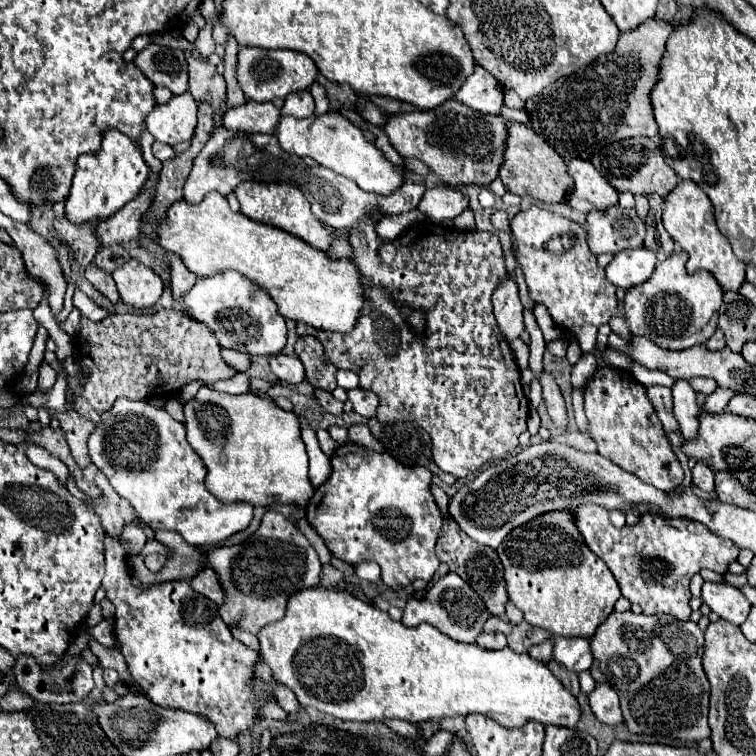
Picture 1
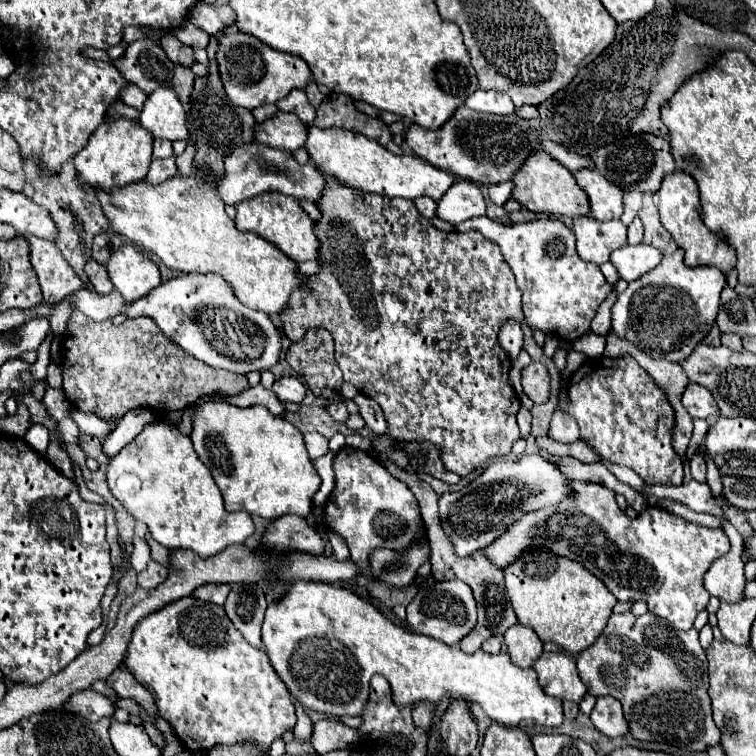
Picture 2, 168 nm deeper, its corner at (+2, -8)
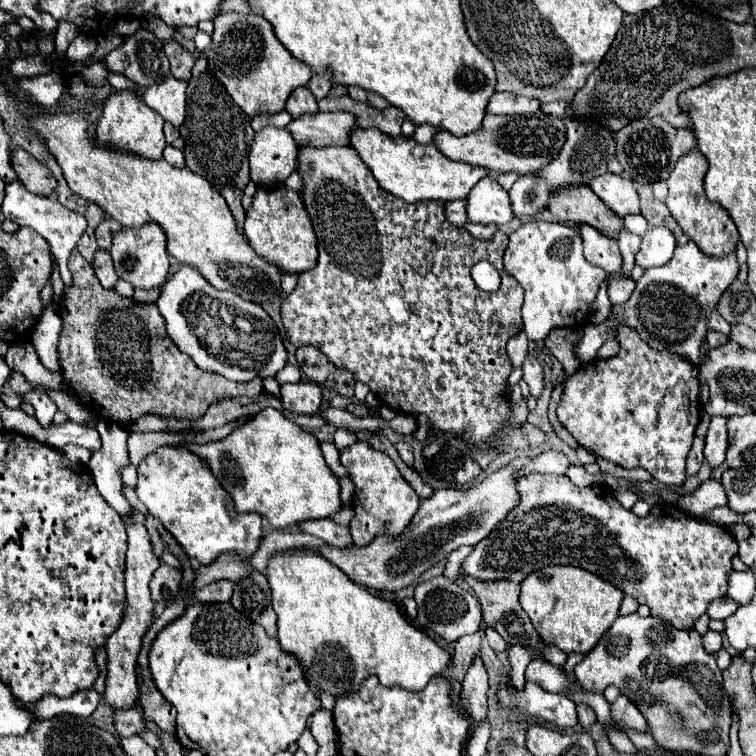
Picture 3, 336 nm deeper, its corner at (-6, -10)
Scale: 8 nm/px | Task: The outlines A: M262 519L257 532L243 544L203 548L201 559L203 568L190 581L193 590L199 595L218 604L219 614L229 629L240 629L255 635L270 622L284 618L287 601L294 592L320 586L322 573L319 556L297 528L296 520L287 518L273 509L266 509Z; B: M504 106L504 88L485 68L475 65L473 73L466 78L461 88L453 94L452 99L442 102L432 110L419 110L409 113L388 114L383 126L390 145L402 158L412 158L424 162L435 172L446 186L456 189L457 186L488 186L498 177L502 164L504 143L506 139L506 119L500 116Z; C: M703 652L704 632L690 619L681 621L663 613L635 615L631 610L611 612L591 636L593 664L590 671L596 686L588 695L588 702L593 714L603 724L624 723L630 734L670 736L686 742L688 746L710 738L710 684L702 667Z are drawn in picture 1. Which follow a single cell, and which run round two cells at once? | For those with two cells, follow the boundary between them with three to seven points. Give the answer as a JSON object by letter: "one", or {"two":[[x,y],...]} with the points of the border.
{"A":{"two":[[203,566],[208,565],[210,567],[216,574],[222,588],[223,600],[219,605]]},"B":{"two":[[452,99],[456,99],[478,112],[498,114]]},"C":{"two":[[596,683],[607,682],[617,691],[619,709],[624,722]]}}

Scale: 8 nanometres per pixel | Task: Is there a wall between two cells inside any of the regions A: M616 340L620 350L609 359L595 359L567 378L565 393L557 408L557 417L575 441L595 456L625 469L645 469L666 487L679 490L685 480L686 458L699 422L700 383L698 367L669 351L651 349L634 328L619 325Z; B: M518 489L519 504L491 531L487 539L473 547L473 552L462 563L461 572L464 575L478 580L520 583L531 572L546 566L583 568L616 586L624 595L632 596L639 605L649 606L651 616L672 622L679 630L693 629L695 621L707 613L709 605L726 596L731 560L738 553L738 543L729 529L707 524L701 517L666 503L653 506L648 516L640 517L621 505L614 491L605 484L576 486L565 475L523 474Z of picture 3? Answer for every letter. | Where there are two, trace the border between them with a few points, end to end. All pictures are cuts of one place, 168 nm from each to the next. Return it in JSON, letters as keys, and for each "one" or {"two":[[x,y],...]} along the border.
{"A":"one","B":"one"}

